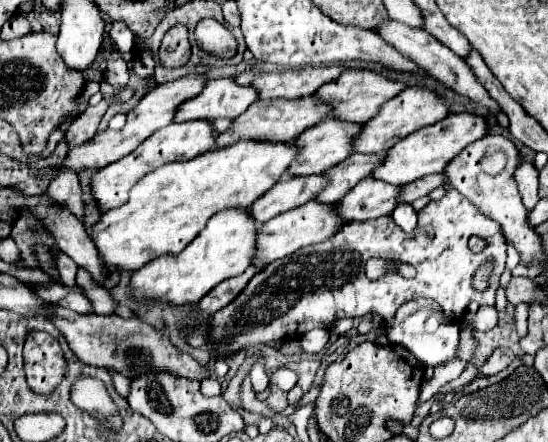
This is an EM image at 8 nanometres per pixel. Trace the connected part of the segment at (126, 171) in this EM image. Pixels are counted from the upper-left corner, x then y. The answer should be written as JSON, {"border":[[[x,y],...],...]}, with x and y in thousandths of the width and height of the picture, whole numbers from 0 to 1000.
{"border":[[[356,271],[356,276],[334,276],[334,281],[312,281],[301,285],[294,294],[286,294],[283,303],[276,303],[261,326],[250,330],[250,339],[243,339],[235,353],[206,367],[203,376],[192,376],[188,385],[181,385],[170,403],[166,403],[166,434],[170,448],[177,457],[177,471],[184,480],[195,480],[210,466],[221,466],[232,457],[232,439],[243,425],[246,412],[254,412],[265,394],[286,385],[297,371],[308,367],[334,367],[334,362],[349,362],[370,344],[378,344],[389,321],[392,321],[396,303],[385,285],[385,276],[370,276],[370,271]]]}

